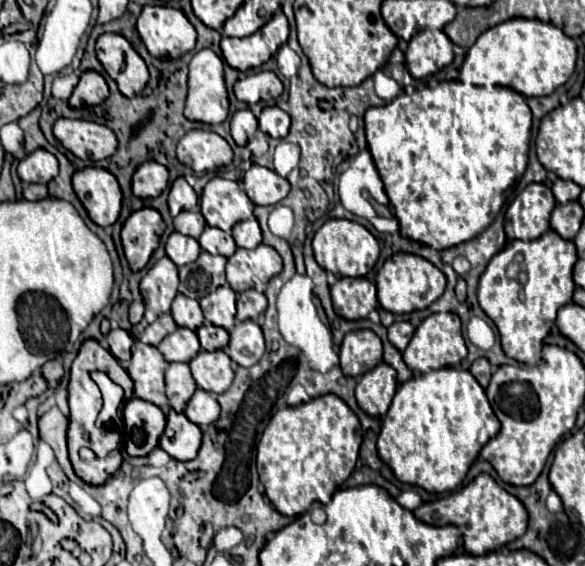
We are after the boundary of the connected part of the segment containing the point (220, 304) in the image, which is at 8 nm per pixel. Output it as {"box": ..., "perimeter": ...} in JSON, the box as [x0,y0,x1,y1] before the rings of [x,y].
{"box":[201,285,237,331],"perimeter":[[[223,285],[215,293],[203,297],[201,309],[205,319],[211,325],[231,331],[231,327],[235,325],[235,299],[237,299],[237,293],[229,285]]]}

